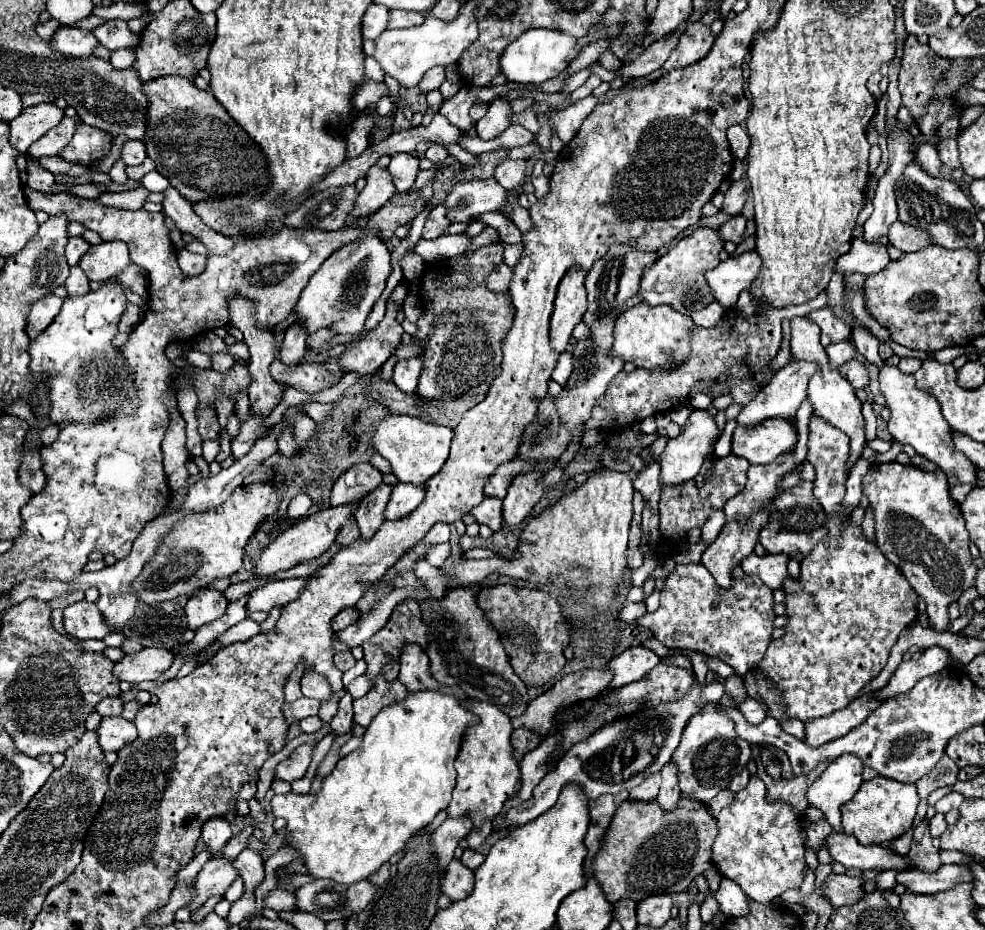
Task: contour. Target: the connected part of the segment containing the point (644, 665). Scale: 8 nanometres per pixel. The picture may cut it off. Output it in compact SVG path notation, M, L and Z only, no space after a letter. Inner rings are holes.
M645 646L627 648L625 652L621 652L617 658L613 658L607 664L613 672L613 680L611 680L609 688L619 688L629 682L641 680L651 668L655 668L659 664L659 660L661 658Z

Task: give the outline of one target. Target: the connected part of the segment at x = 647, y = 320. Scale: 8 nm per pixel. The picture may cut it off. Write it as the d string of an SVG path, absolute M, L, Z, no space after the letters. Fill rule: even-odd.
M641 302L623 314L619 314L615 324L615 354L623 358L625 362L635 362L637 368L645 370L673 370L679 364L683 364L691 354L691 330L695 322L689 316L683 316L669 308L667 304L649 306L647 302Z

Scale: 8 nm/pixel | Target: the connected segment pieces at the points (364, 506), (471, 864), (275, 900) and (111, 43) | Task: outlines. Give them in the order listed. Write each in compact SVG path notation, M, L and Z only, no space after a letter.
M381 484L375 492L367 494L367 498L361 502L357 510L357 524L361 530L361 540L371 538L383 524L383 510L387 506L389 494L391 494L391 486Z
M467 848L467 850L463 852L463 856L461 856L461 862L463 862L467 868L471 868L471 870L475 870L483 860L485 860L485 856L479 854L479 852L475 852L475 850L471 850L471 848Z
M275 888L267 898L265 898L265 906L267 908L273 908L277 912L291 912L291 910L297 910L297 898L295 894L287 892L287 890L281 890L281 888Z
M109 20L109 22L93 28L93 34L99 40L99 44L103 44L109 50L127 48L127 50L135 52L135 48L141 42L141 38L127 28L125 20Z

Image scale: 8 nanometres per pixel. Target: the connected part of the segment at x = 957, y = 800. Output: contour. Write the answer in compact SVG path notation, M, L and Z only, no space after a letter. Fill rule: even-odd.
M949 792L947 796L943 796L943 798L935 804L935 812L947 814L951 808L959 808L963 800L965 800L965 798L963 798L963 794L959 794L959 792Z

